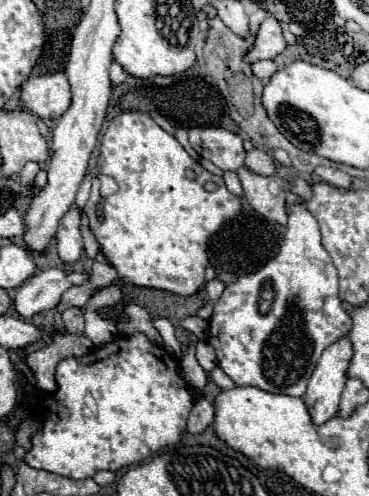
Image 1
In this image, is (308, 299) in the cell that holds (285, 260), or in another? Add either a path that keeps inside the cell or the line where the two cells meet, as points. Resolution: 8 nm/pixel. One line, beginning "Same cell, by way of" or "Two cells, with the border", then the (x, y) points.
Same cell, by way of (306, 263)

